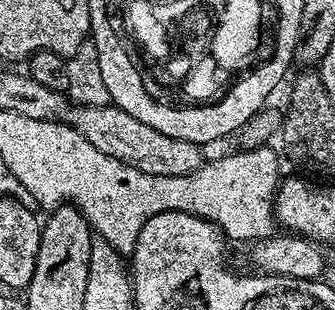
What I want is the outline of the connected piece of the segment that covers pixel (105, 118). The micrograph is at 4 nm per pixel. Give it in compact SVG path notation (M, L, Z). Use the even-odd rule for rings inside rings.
M114 104L91 106L89 142L99 152L113 156L149 176L187 177L188 174L199 169L203 163L203 156L201 156L203 152L199 146L194 145L191 141L177 140L176 137L157 132L155 128L150 128L149 124L134 119L133 116Z

